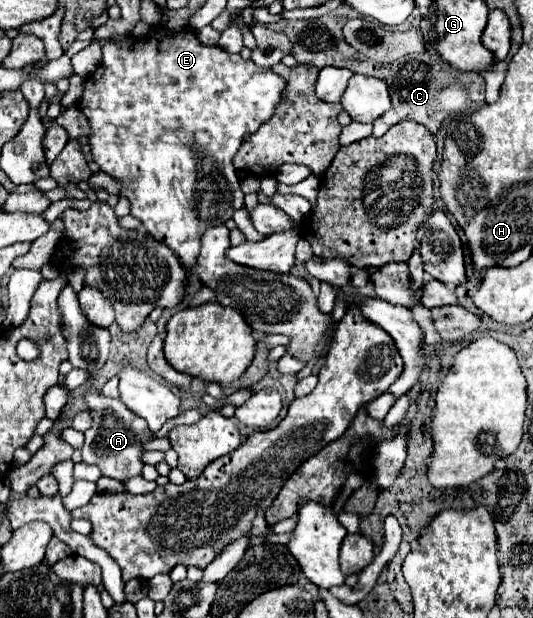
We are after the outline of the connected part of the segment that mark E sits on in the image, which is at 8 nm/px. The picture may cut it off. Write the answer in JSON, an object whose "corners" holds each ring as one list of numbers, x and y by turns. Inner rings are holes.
{"corners":[[160,26,160,28,152,30,148,34,148,38,144,38,144,40,128,38,122,48,118,48,114,42,106,42,102,46,102,54,104,54,102,68,98,68,92,74,94,84,86,84,86,90,80,100,80,110,84,112,84,116,88,118,88,122,92,126,92,134,88,136,88,142,92,146,92,156,106,174,114,176,116,180,120,180,124,184,124,188,120,190,120,196,126,196,130,200,130,204,132,204,130,214,134,218,142,220,148,234,152,234,158,242,164,242,182,260,184,268,192,270,196,266,196,258,200,252,200,240,202,240,204,232,212,226,222,226,226,220,232,218,234,210,244,206,244,192,240,190,240,182,236,178,232,158,238,152,244,138,248,134,254,134,264,122,268,122,272,118,276,106,282,100,286,80,282,80,280,74,272,72,272,68,260,68,252,60,244,60,240,54,230,54,230,52,222,50,220,46,202,46,192,30,180,30,174,34]]}

